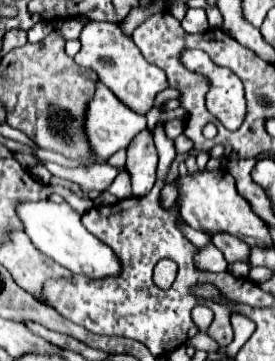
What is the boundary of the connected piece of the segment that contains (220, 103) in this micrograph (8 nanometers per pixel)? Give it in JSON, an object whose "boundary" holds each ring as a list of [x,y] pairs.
{"boundary":[[[202,50],[182,52],[182,64],[211,81],[210,93],[206,94],[208,111],[228,130],[238,130],[246,110],[244,88],[238,76],[234,76],[228,68],[212,64],[212,60]]]}

